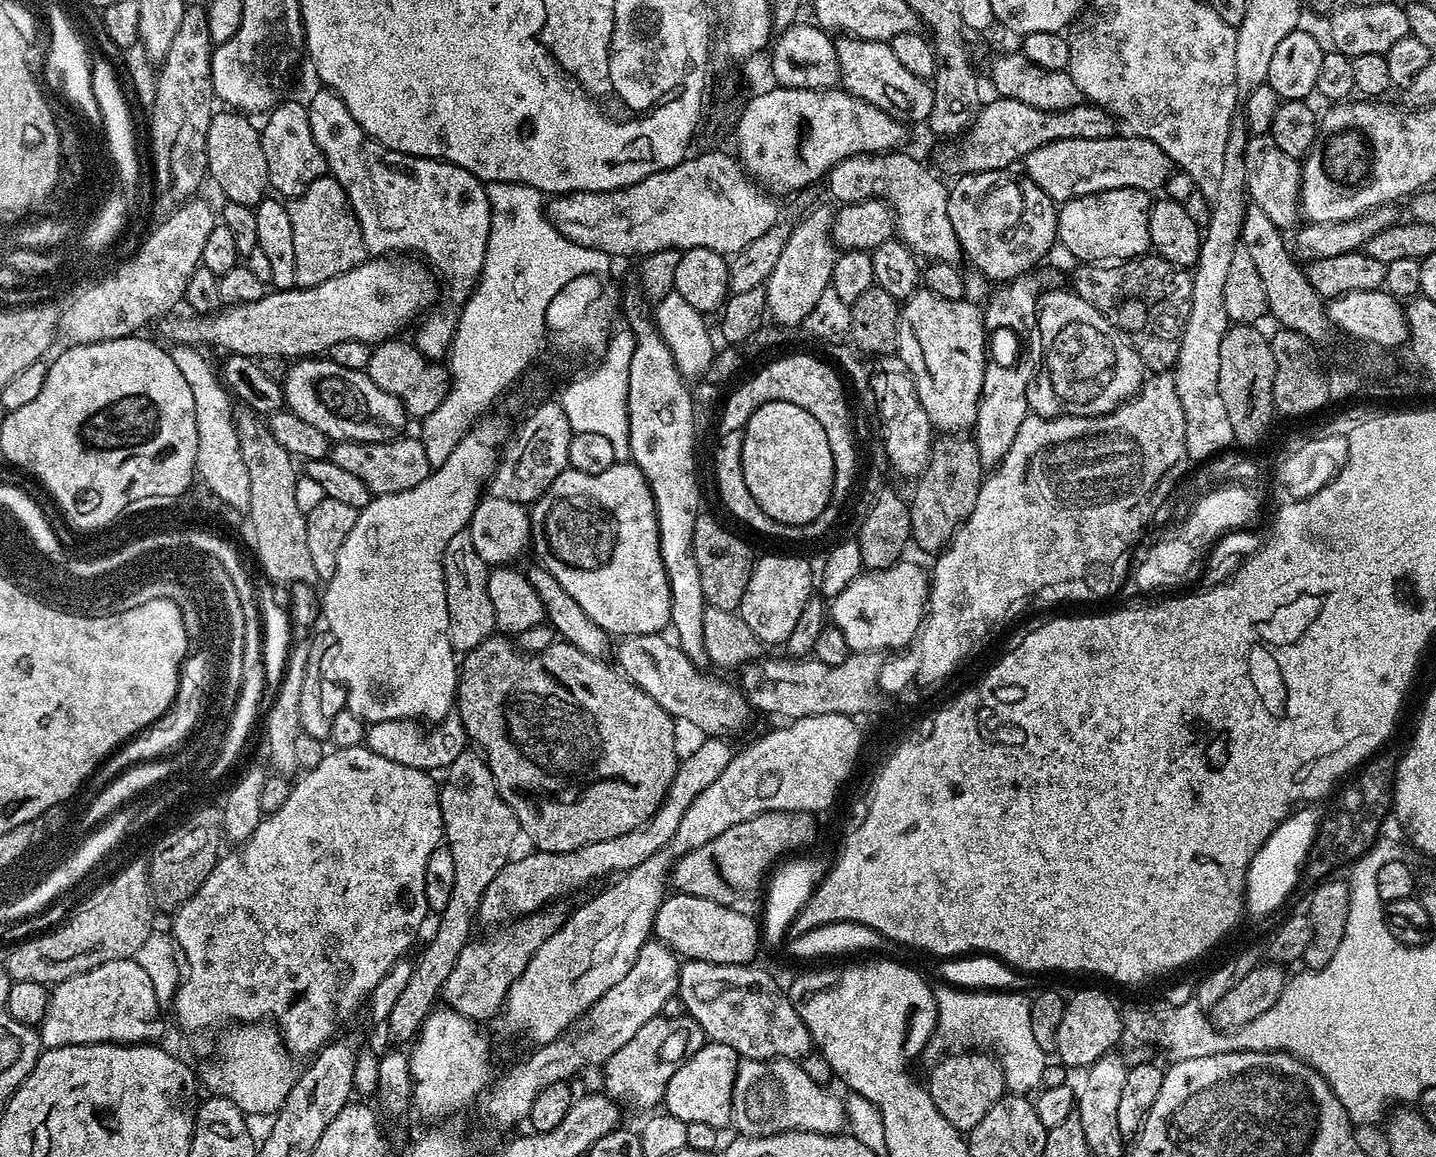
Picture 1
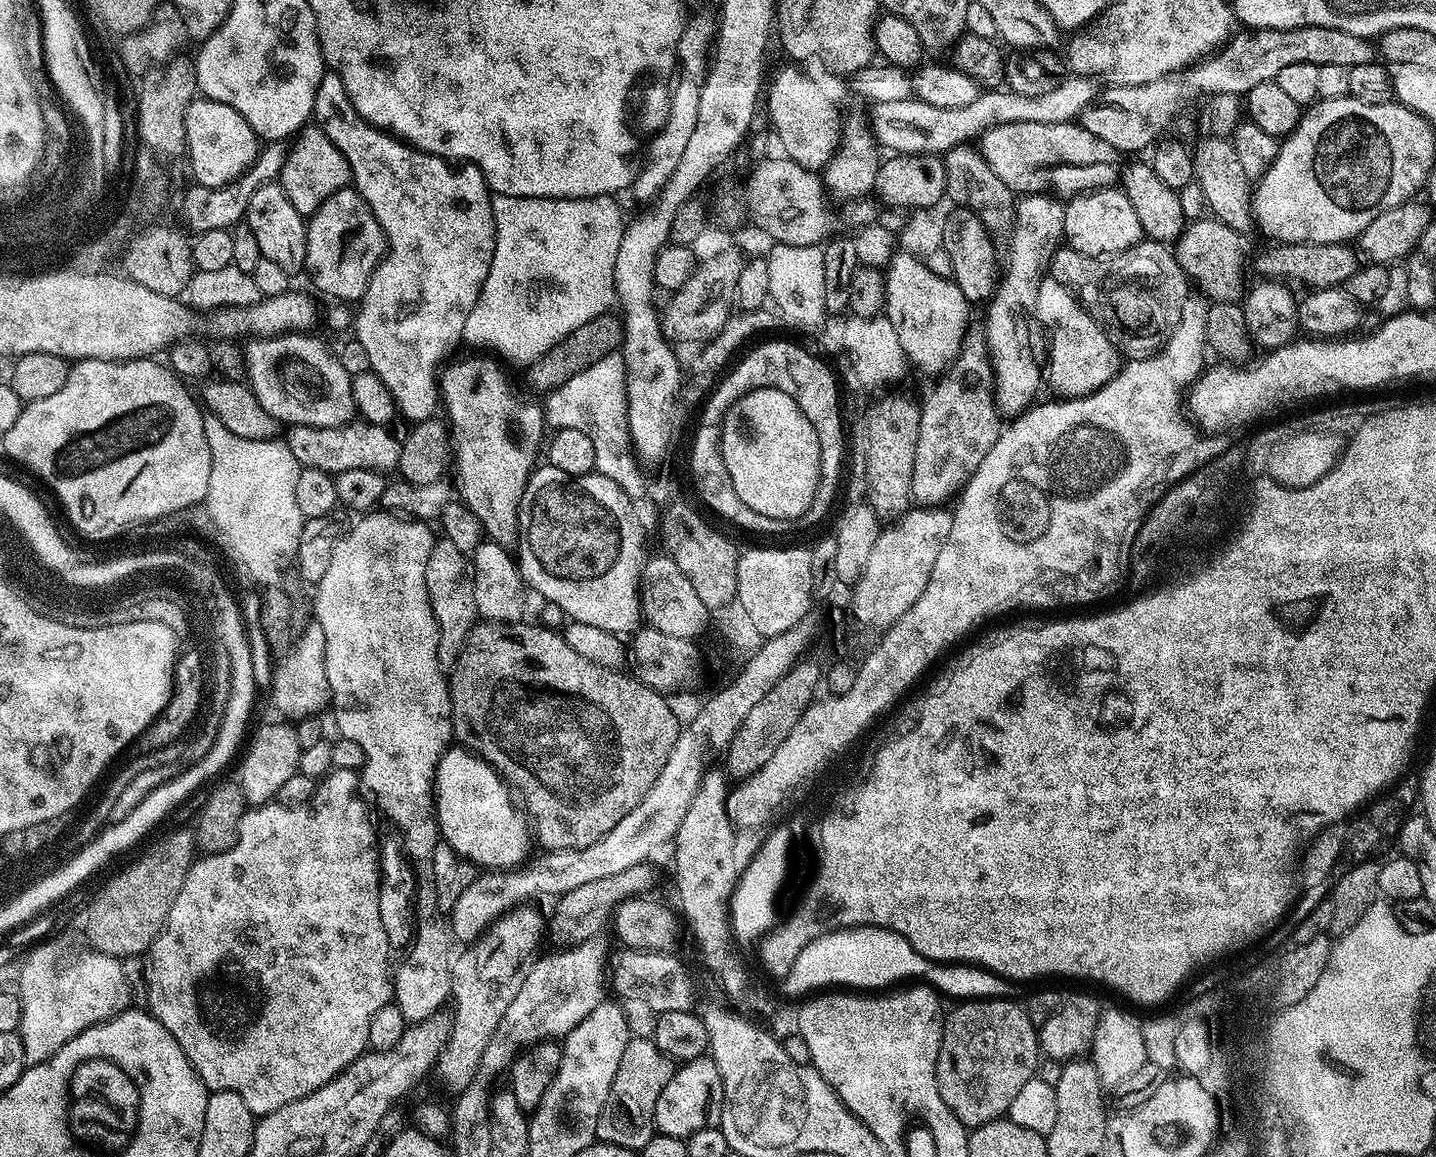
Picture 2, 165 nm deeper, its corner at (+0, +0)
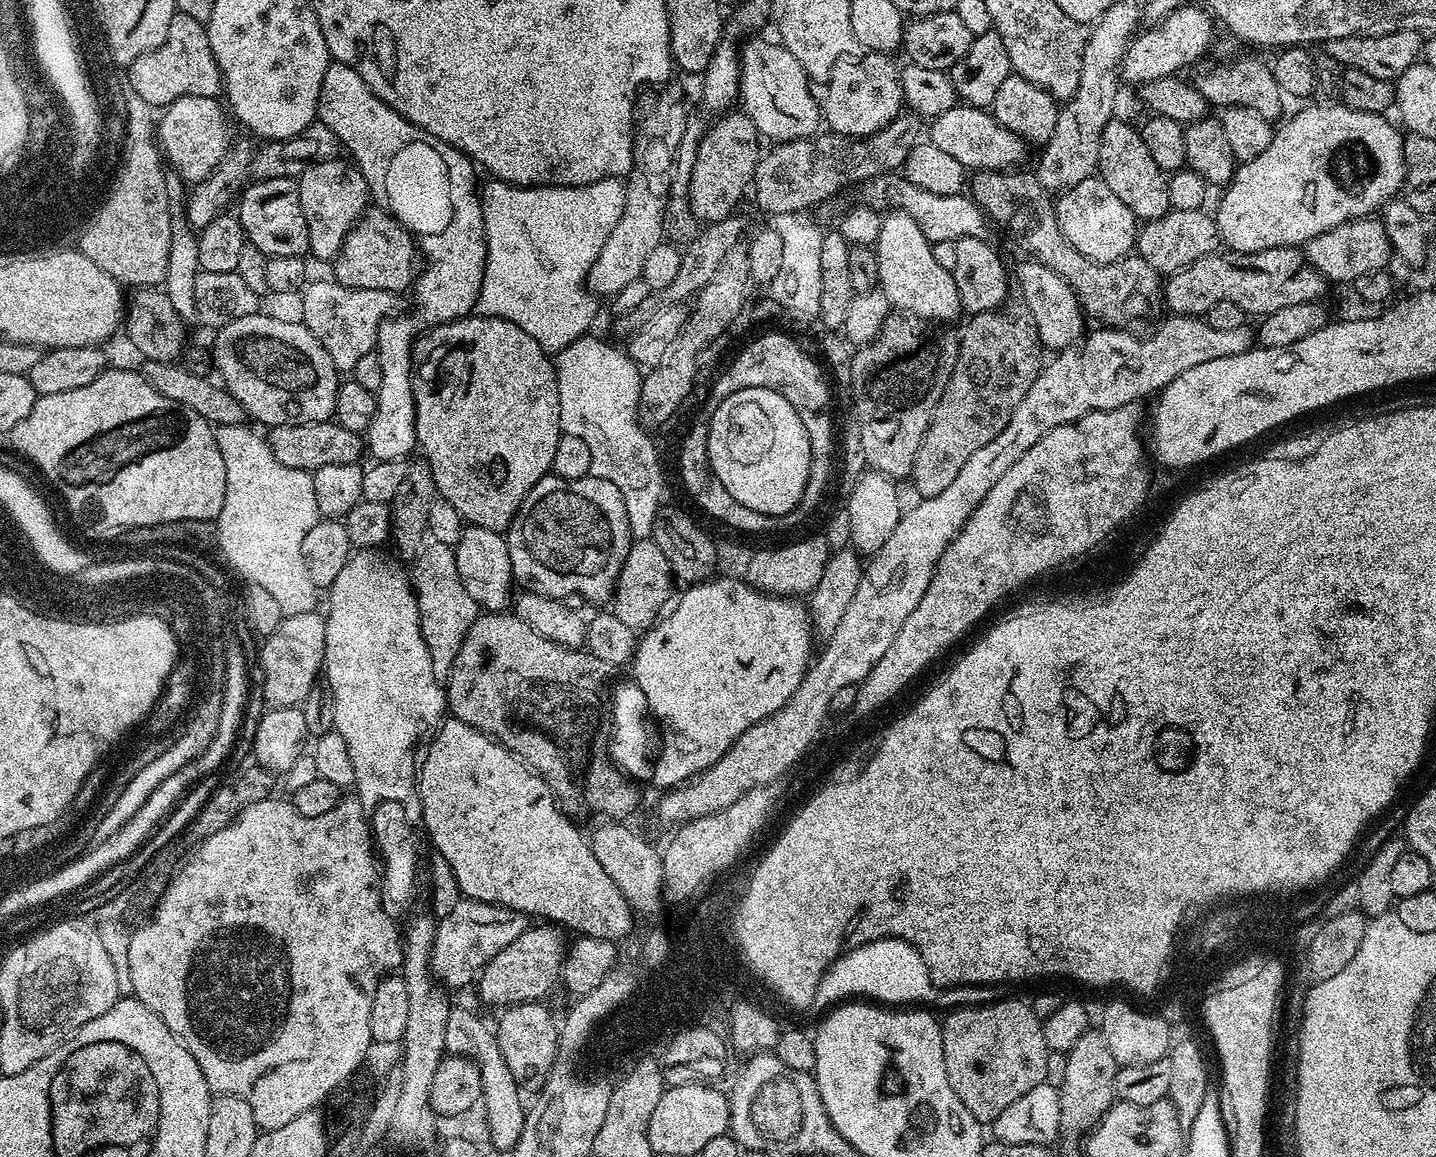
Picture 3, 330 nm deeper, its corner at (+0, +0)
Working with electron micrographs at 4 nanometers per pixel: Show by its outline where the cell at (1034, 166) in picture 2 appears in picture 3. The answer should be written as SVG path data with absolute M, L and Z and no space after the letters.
M957 106L938 114L931 124L930 142L945 154L954 154L954 158L962 162L965 170L999 172L1023 165L1020 163L1024 160L1024 137L998 123L991 111L971 106Z

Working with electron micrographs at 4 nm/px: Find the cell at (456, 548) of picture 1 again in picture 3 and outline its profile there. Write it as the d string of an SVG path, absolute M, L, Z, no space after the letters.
M437 540L425 543L416 553L412 565L410 579L418 602L422 638L426 642L426 650L430 650L430 666L434 666L434 678L437 682L444 682L454 666L454 658L458 658L458 650L462 650L462 642L470 626L474 626L482 609L474 602L474 598L470 598L466 586L462 586L462 574L458 574L453 545Z

